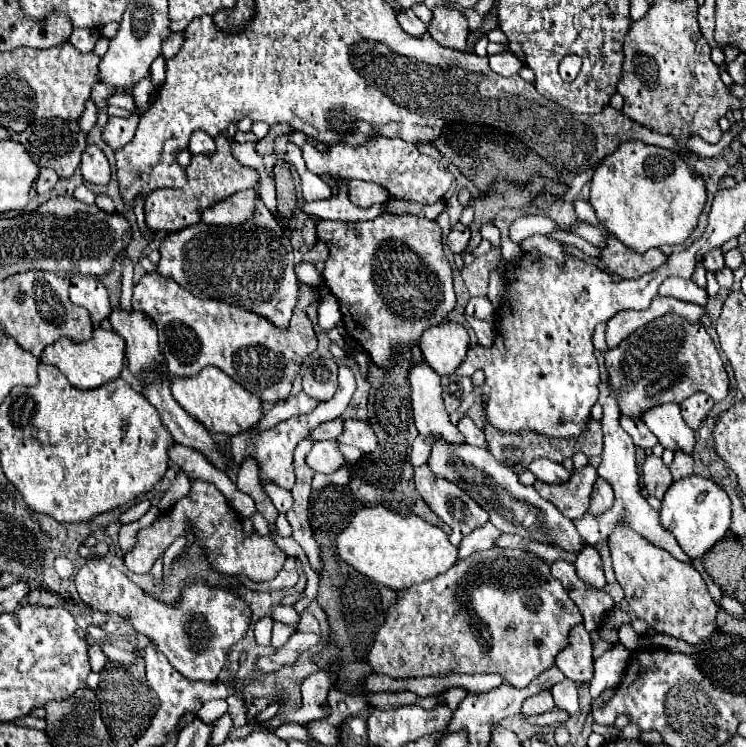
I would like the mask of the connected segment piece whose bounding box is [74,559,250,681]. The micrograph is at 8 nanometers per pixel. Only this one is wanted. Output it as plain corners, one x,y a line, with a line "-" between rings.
88,559
74,581
84,603
96,611
112,611
128,619
136,631
152,639
152,643
168,657
170,665
186,679
216,681
226,665
230,647
244,637
250,623
250,609
234,593
194,583
184,589
182,601
176,607
168,607
142,593
140,587
130,583
124,573
108,565
104,559

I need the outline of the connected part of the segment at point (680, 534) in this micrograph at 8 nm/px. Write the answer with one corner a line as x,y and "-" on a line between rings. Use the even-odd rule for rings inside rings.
698,475
674,481
670,489
666,491
662,499
662,509
660,509
660,523
666,531
670,531
682,551
690,559
702,557
716,541
720,541
730,525
730,499
728,495
712,481
704,479

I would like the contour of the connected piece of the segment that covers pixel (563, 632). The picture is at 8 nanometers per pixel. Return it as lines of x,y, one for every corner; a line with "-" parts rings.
492,547
488,551
480,551
476,555
470,555
468,559
460,559
458,563
454,563
446,573
442,573
440,577
432,579
432,581
424,581
420,585
396,591
396,603
388,609
386,613
386,621
380,627
372,651
368,653
368,665
376,671
376,673
384,673
392,679
408,679
408,677
422,677
422,675
442,675
442,673
498,673
502,675
506,681
510,681
514,687
526,687
532,679
536,679
540,673
544,673
546,669
550,669
554,665
554,657
556,653
566,645
566,637
568,631
576,625
582,623
582,615
578,611
578,607
572,603
572,599
566,595
564,587
558,583
558,579
554,579
550,575
550,567
540,561
538,557
534,557
528,551
508,551
508,549
500,549
500,547

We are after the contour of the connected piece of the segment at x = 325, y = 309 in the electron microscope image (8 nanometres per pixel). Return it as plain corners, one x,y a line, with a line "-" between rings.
320,289
320,305
318,305
318,323
324,331
332,329
340,321
340,303
336,303
336,297
330,291

